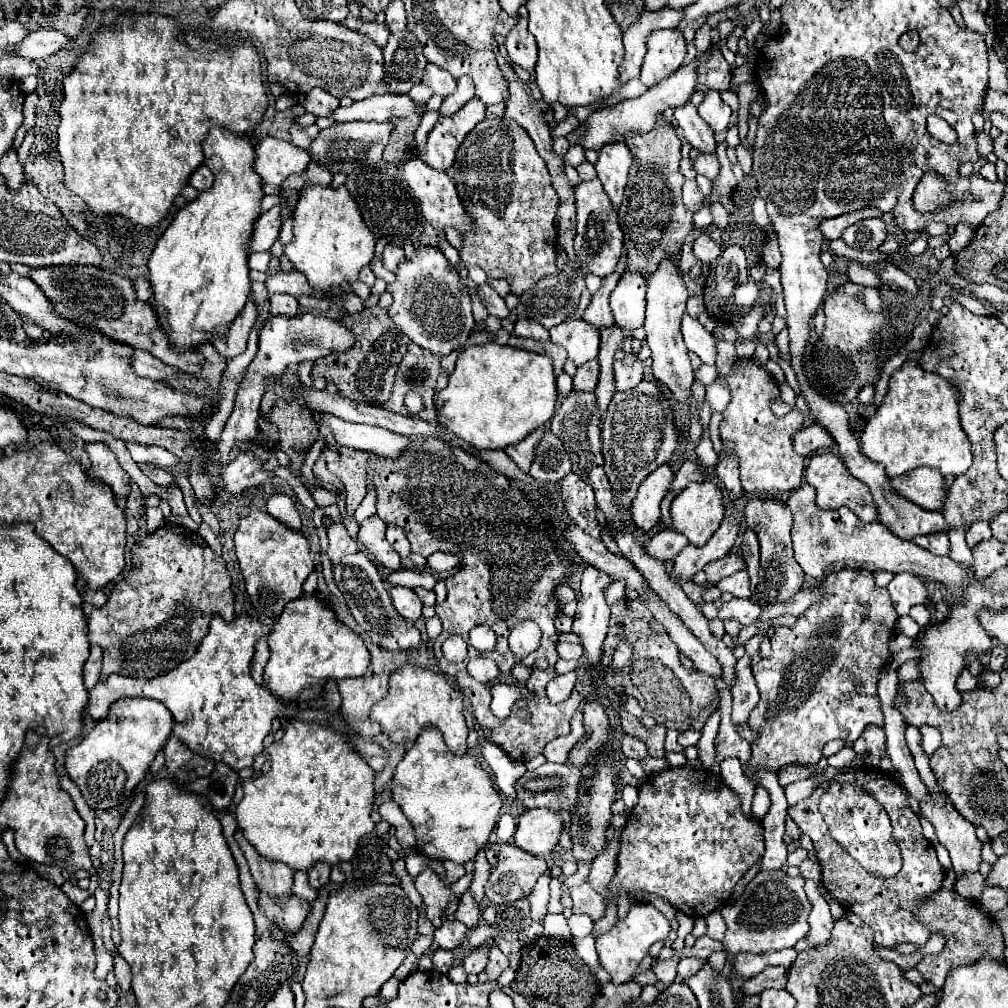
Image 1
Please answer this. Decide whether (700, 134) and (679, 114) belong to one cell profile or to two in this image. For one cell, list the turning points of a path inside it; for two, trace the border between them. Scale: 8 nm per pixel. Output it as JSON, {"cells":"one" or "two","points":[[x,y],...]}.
{"cells":"one","points":[[698,122]]}

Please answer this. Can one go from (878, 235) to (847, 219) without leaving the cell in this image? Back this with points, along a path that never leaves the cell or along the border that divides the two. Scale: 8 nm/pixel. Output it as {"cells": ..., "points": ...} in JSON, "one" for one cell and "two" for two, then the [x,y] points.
{"cells":"two","points":[[842,238],[843,232],[850,225],[853,225],[854,223],[858,223],[858,221],[861,221],[862,219],[867,219],[870,217],[882,218]]}

